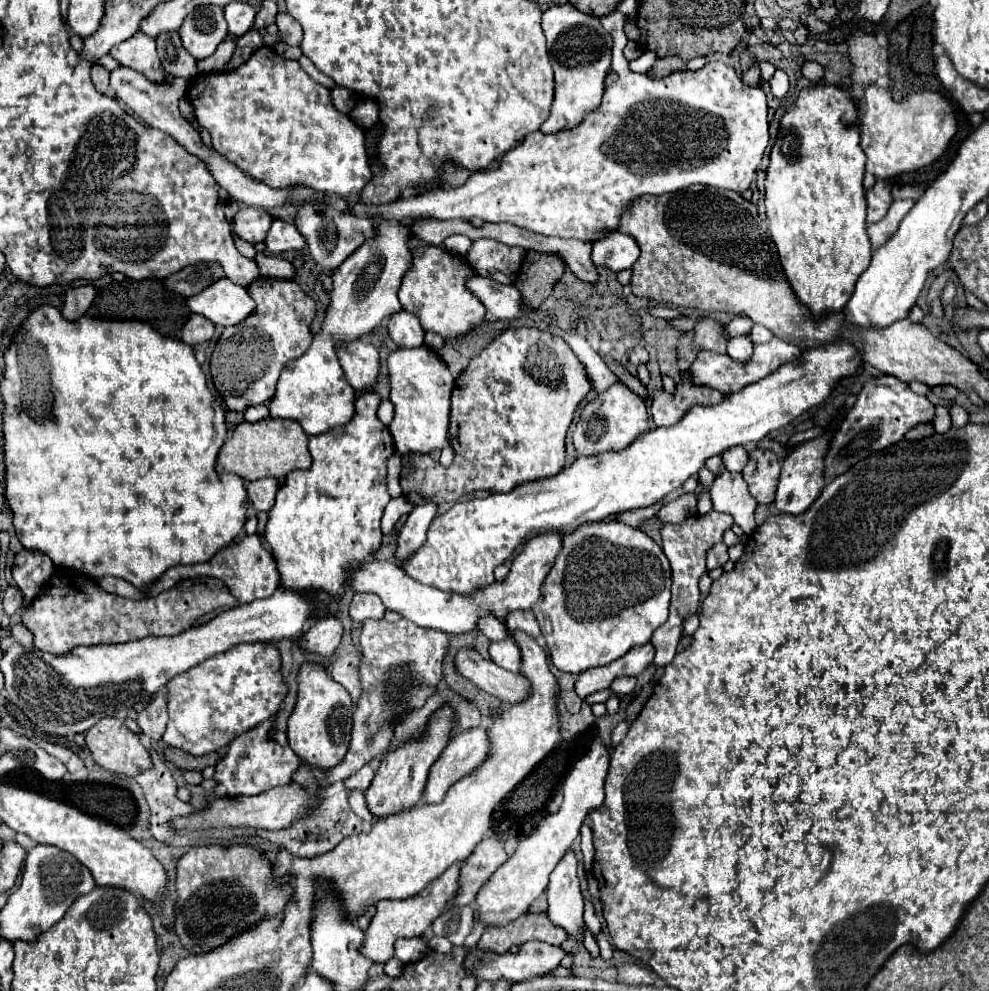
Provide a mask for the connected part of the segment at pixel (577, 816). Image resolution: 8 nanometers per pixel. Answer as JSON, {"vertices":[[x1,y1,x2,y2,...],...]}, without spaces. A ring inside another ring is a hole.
{"vertices":[[596,742,592,744,590,752,574,764,572,772,568,774,562,786,564,802,560,810,556,814,546,816,538,824,536,832,518,844,514,856,508,858,508,862,504,862,504,866,500,866,490,876,486,886,478,892,476,902,480,908,478,908,476,920,482,920,488,926,494,926,494,924,512,922,520,914,528,912,530,904,546,890,550,872,556,868,564,852,570,850,574,838,580,834,580,828,588,818,588,812,596,810,604,802,604,778,608,774,608,764,610,764,608,760,610,760,608,748,602,742]]}

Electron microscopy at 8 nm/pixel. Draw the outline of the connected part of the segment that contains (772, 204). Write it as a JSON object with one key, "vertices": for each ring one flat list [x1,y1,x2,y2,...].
{"vertices":[[826,82,802,88,796,102,780,120,778,138,770,152,770,166,766,170,764,204,784,274,798,300,816,316,826,310,842,310,852,298,856,280,870,264,872,248,866,234,864,172,866,154,860,146,860,114,852,94,842,86]]}

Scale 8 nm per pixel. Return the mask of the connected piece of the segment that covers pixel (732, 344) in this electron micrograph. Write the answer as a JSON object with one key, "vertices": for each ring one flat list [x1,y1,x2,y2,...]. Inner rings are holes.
{"vertices":[[738,336,738,338,732,338,728,342,728,356,746,364,750,358,752,358,752,344,748,340,748,336]]}

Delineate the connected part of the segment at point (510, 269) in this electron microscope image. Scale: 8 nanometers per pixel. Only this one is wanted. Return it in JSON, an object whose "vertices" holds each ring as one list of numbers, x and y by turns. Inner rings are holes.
{"vertices":[[480,238,472,242,466,260,478,276,488,276,500,284,512,284,524,254,524,248,512,248,492,238]]}

